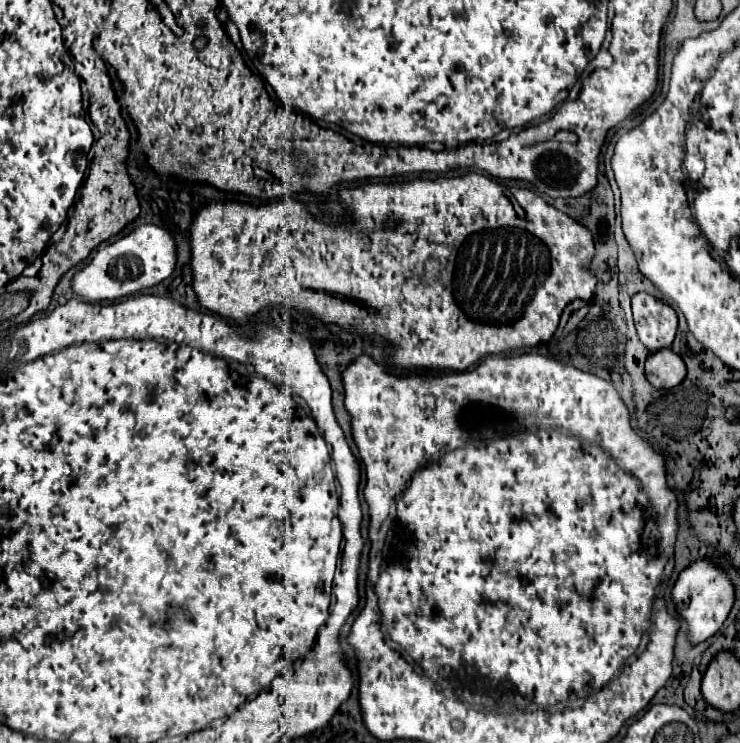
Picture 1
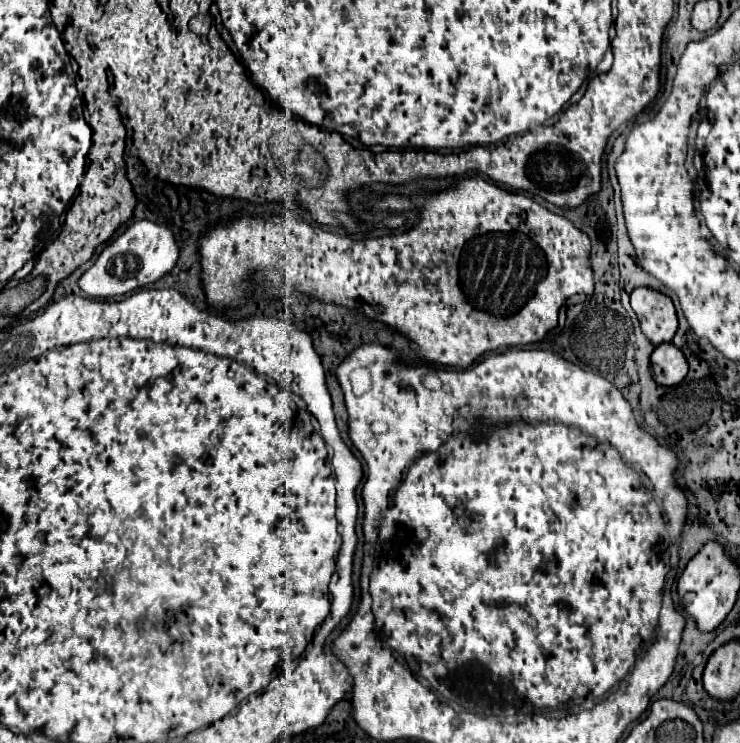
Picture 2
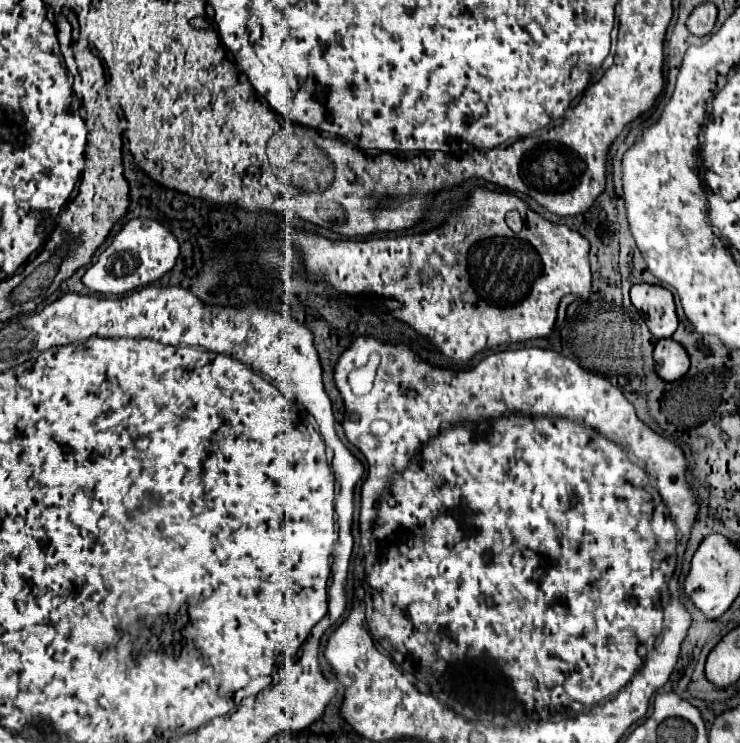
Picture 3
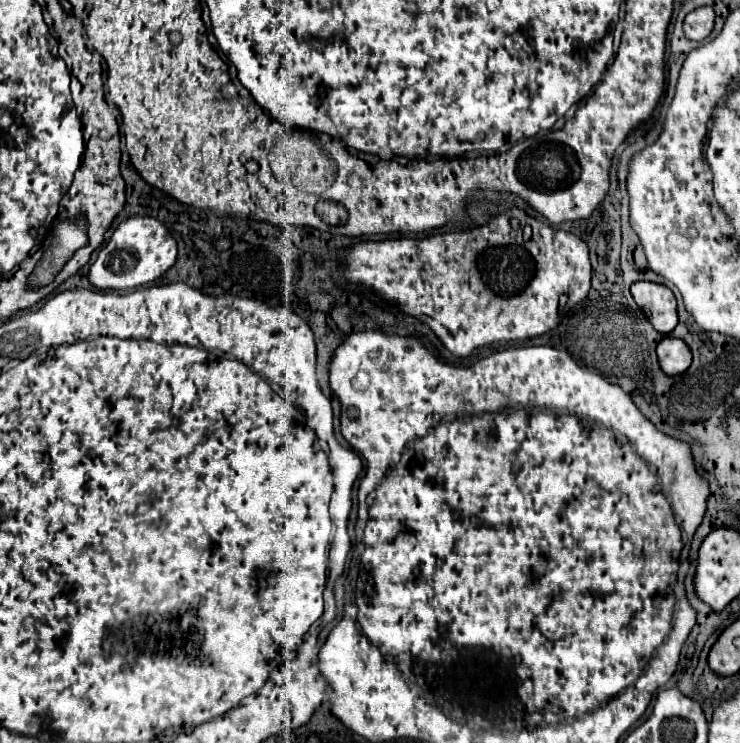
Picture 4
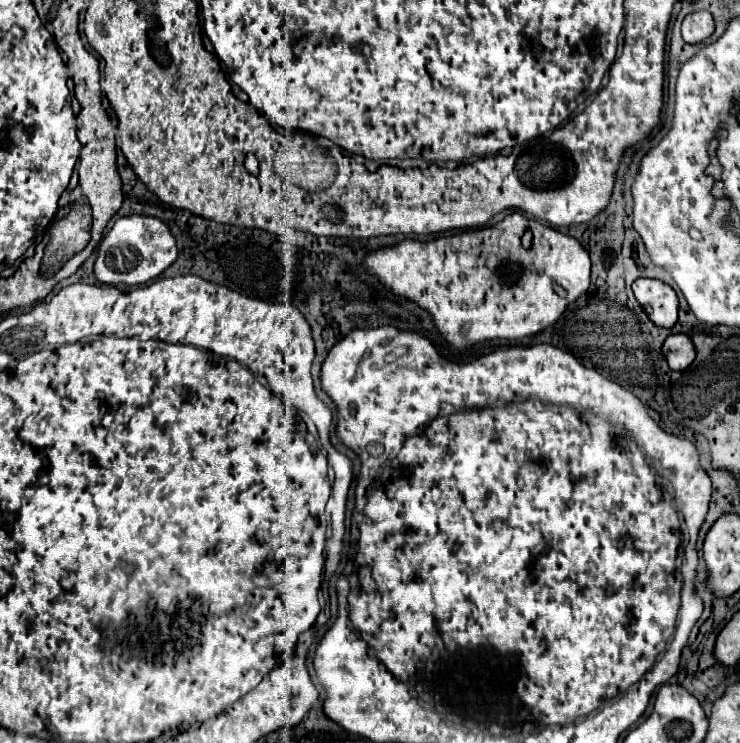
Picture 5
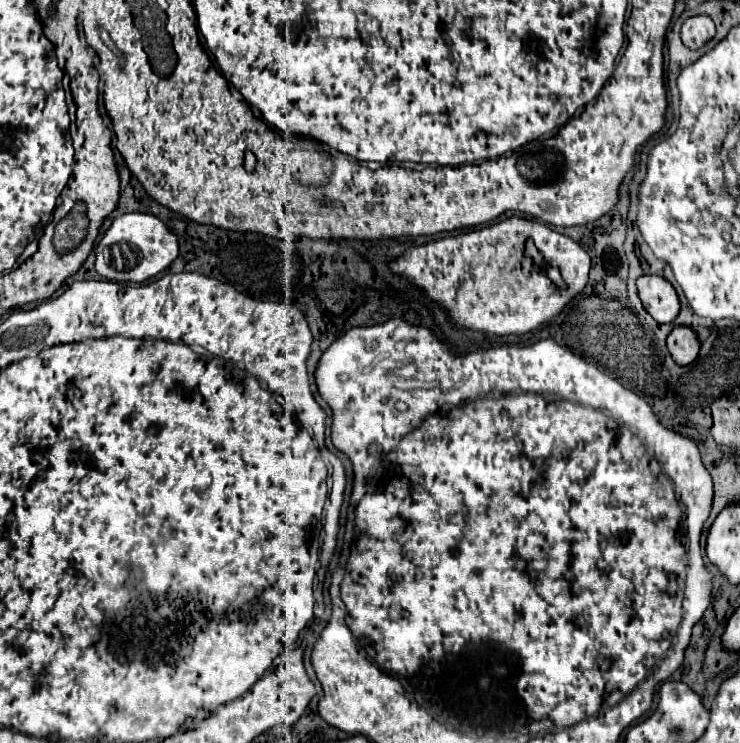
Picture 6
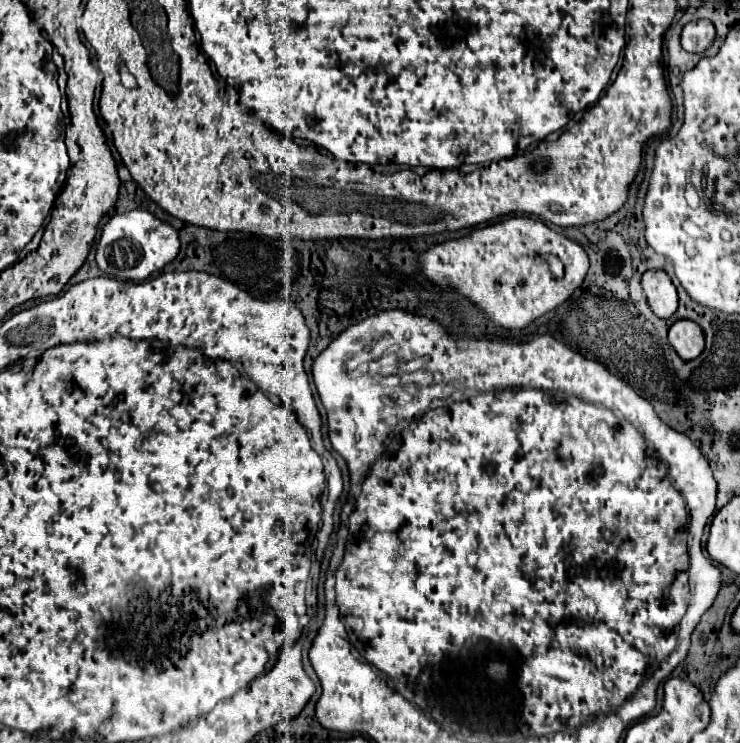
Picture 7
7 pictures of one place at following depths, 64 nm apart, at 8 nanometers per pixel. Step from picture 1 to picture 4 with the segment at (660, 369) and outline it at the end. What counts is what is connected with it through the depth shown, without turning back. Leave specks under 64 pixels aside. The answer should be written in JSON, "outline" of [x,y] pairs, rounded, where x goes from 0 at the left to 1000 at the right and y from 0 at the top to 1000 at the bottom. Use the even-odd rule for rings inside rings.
{"outline":[[[900,452],[889,460],[886,476],[889,476],[889,490],[895,501],[903,506],[924,503],[935,487],[935,476],[930,466],[922,458],[908,455],[908,452]]]}

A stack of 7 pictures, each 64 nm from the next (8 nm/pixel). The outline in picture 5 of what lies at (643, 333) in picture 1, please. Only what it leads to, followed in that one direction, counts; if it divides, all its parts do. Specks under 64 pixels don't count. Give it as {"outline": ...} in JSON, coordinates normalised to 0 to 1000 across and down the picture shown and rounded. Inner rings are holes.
{"outline":[[[862,374],[854,382],[857,398],[865,406],[865,412],[873,417],[876,428],[892,439],[892,441],[908,441],[916,431],[916,398],[914,393],[881,374]]]}

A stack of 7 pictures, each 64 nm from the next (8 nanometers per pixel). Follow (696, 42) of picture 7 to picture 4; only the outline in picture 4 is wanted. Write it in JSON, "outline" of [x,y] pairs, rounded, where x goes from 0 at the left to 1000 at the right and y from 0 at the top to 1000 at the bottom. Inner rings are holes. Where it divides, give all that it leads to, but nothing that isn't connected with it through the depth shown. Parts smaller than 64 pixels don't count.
{"outline":[[[959,8],[941,11],[924,27],[924,46],[935,54],[951,54],[965,38],[965,13]]]}

